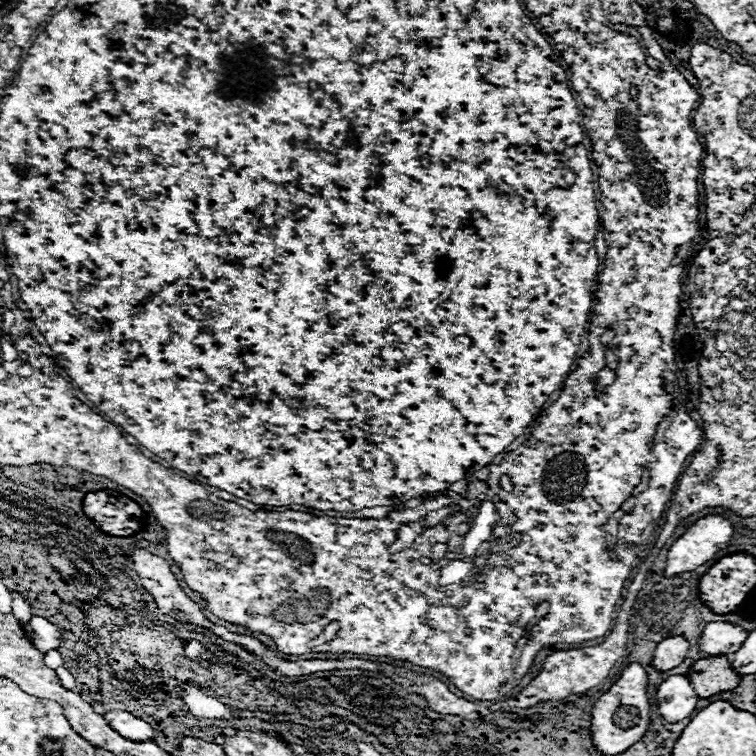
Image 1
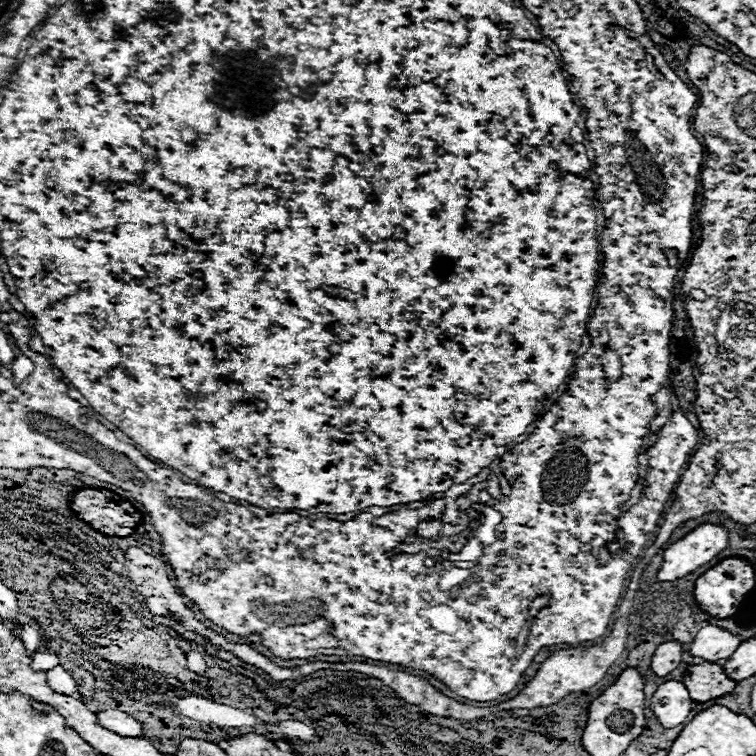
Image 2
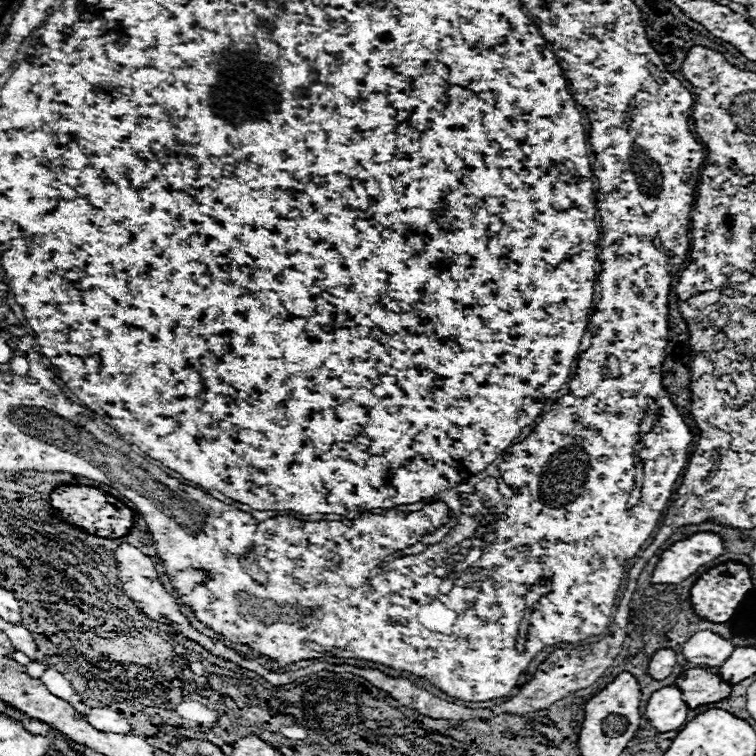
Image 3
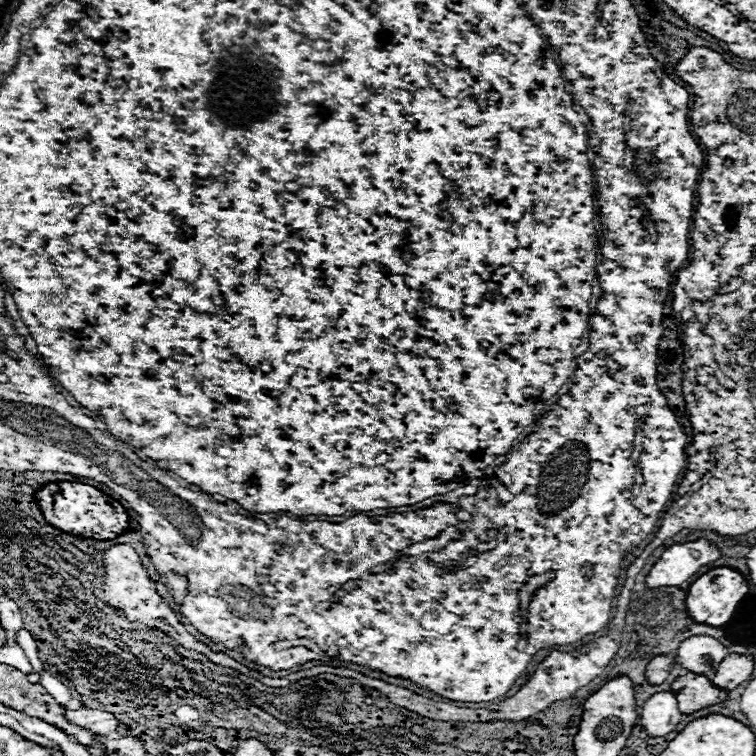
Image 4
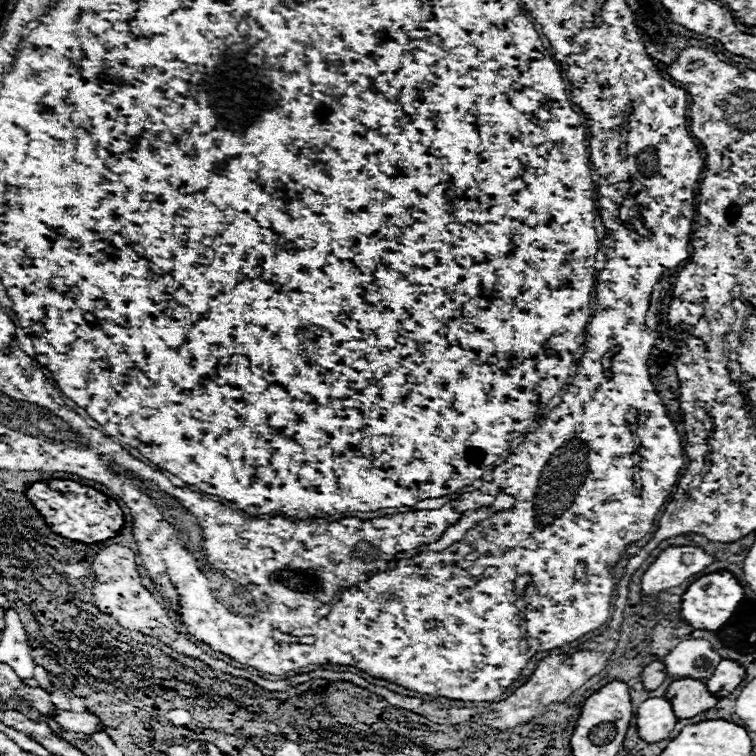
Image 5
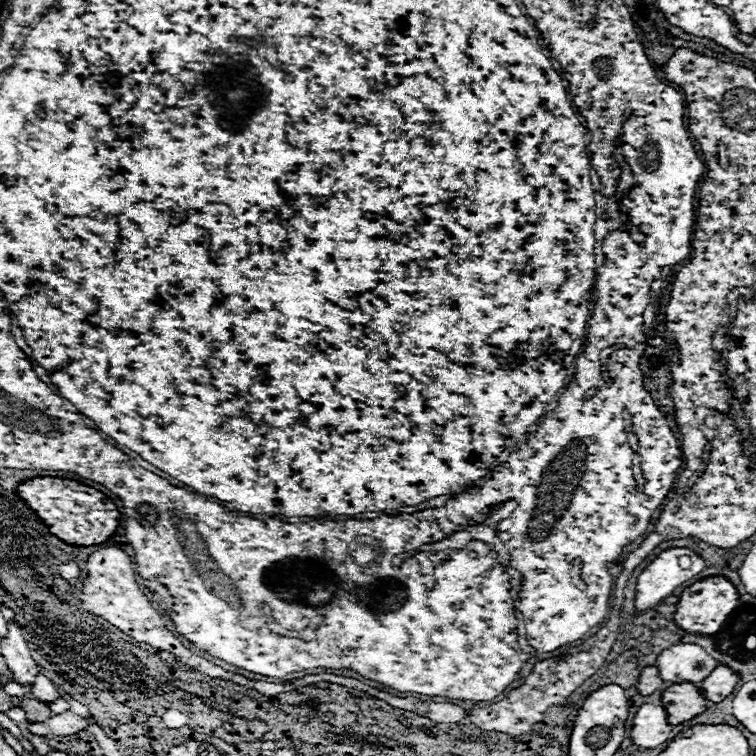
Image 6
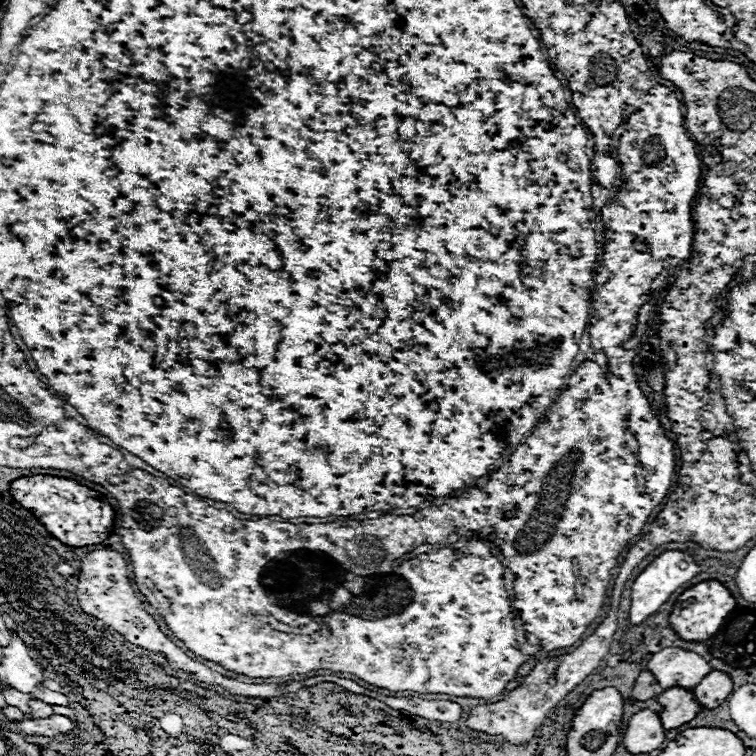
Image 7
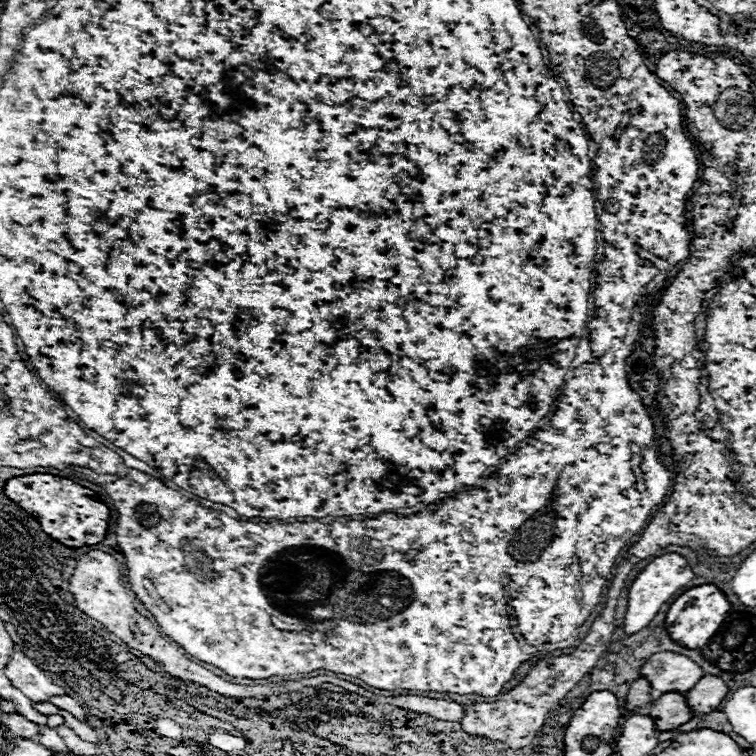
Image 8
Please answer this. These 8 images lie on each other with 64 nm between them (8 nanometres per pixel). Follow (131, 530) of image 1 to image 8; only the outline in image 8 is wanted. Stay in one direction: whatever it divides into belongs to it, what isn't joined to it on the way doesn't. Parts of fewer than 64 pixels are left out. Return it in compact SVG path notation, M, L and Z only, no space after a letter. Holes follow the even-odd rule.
M52 474L16 476L4 484L4 494L20 508L24 508L28 514L32 514L52 540L68 548L94 546L106 538L108 514L110 514L108 506L98 500L96 492L82 488L80 484L68 478L60 478Z

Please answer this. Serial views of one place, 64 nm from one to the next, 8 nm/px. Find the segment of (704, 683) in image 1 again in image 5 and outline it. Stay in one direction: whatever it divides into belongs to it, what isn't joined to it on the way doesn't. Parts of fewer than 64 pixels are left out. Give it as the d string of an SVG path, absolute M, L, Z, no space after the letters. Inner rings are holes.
M676 680L668 686L666 690L666 700L670 700L674 716L678 720L682 718L692 718L704 710L710 710L712 706L716 706L718 698L714 698L702 680Z

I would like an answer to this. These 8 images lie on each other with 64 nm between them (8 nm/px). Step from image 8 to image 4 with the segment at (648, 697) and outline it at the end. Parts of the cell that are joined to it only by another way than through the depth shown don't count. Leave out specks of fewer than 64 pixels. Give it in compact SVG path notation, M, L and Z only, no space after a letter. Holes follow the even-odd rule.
M656 656L646 666L646 680L650 684L658 686L658 684L662 684L668 678L670 670L672 670L672 658L670 656Z

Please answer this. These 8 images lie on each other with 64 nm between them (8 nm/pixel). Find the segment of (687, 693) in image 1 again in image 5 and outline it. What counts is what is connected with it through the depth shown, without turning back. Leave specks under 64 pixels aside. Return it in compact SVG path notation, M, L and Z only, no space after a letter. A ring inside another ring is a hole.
M650 698L636 710L636 728L642 742L654 744L666 740L674 730L674 724L676 716L670 702L664 698Z

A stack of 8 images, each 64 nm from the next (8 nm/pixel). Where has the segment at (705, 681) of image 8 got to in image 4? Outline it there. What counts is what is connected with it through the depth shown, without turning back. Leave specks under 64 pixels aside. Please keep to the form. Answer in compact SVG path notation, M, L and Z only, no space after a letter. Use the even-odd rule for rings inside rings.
M728 654L722 664L716 668L716 674L712 676L712 684L720 690L734 690L738 684L742 684L744 680L750 678L754 668L754 660L752 656L736 656L736 654Z

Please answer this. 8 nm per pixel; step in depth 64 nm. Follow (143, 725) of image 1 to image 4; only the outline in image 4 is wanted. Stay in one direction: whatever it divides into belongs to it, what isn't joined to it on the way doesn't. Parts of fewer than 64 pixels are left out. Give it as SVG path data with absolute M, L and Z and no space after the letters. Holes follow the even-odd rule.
M82 708L82 710L66 710L66 720L70 724L82 726L94 734L110 734L112 730L118 728L118 720L102 710L90 710L90 708Z

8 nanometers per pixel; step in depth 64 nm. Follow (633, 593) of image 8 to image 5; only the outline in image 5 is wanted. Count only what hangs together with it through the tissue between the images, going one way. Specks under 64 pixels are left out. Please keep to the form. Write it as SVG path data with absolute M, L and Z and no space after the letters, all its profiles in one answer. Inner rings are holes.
M670 546L642 574L640 590L644 596L656 596L662 590L680 586L684 580L702 572L712 562L714 562L714 558L708 556L702 548ZM682 554L692 554L692 564L688 564L688 566L682 564Z

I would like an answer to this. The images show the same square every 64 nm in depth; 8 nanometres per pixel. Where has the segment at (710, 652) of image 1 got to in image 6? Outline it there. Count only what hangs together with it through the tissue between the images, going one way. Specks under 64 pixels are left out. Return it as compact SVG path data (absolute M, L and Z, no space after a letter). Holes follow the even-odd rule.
M676 644L666 648L654 662L666 684L700 684L714 668L716 660L694 644Z

